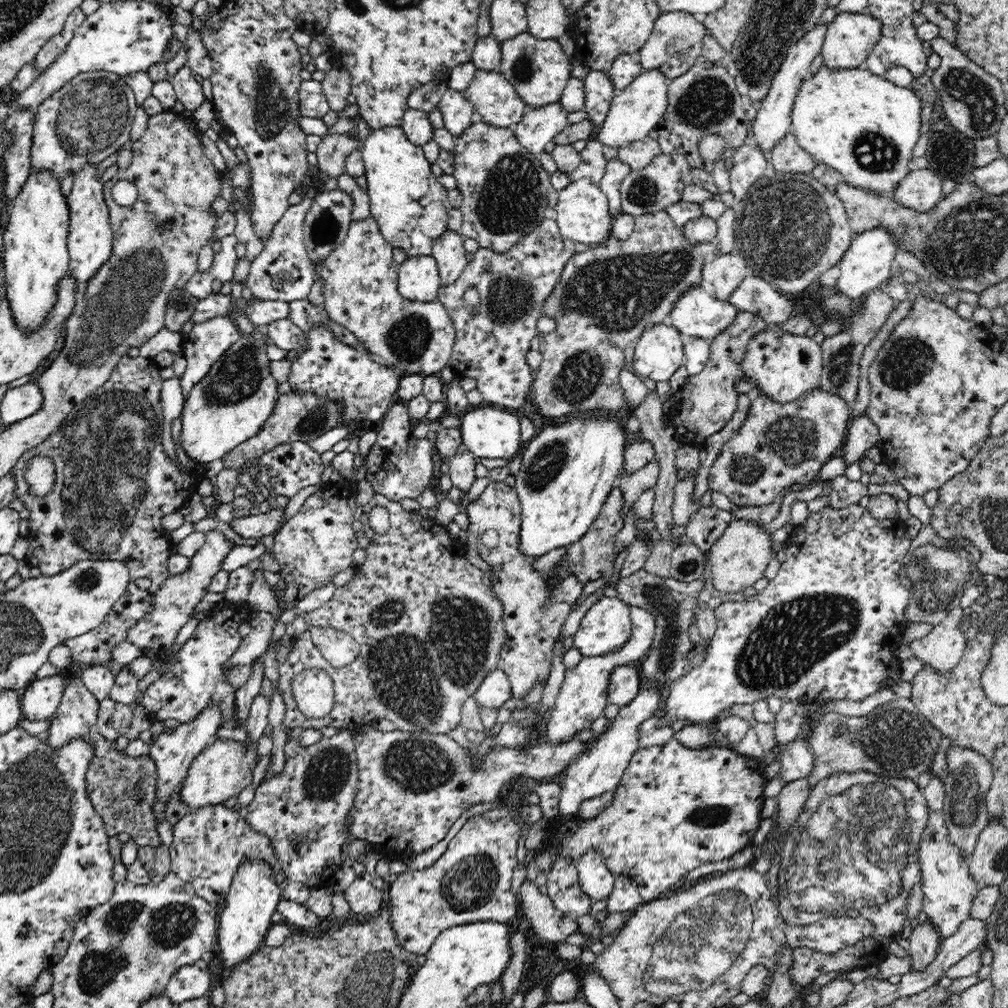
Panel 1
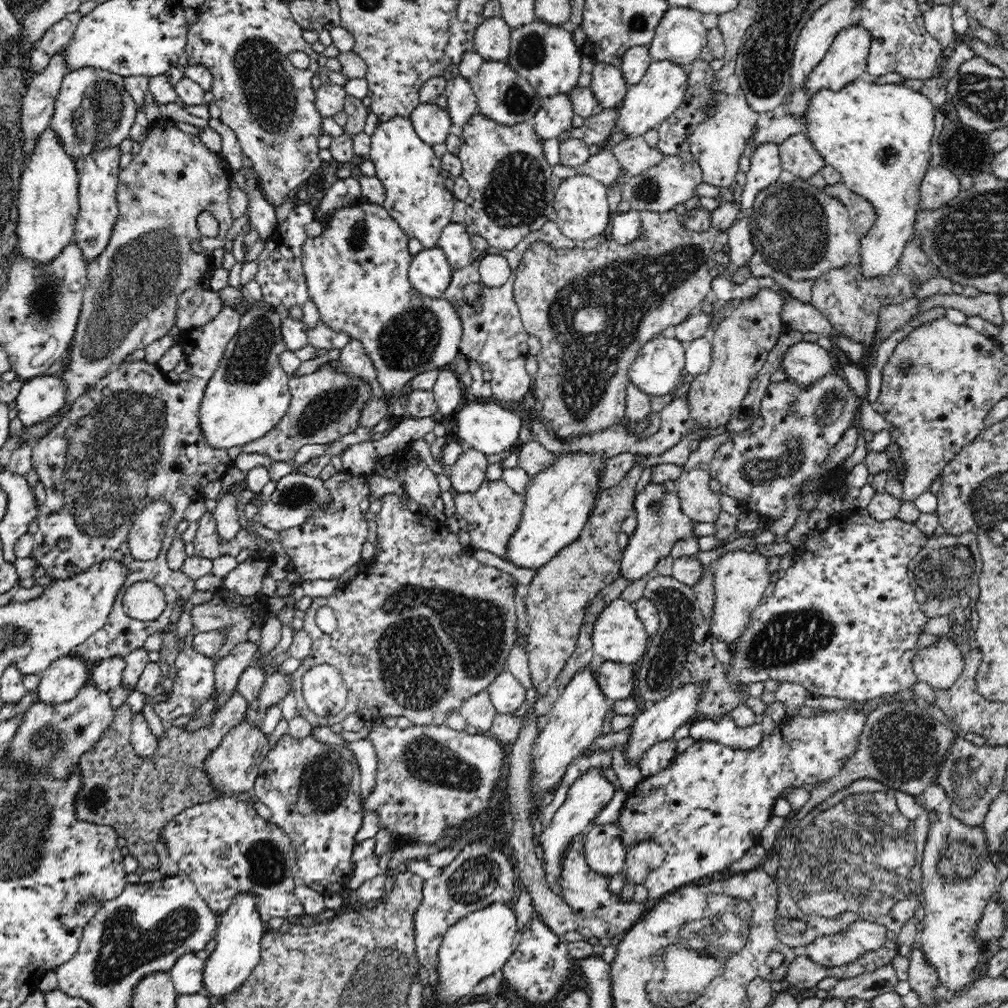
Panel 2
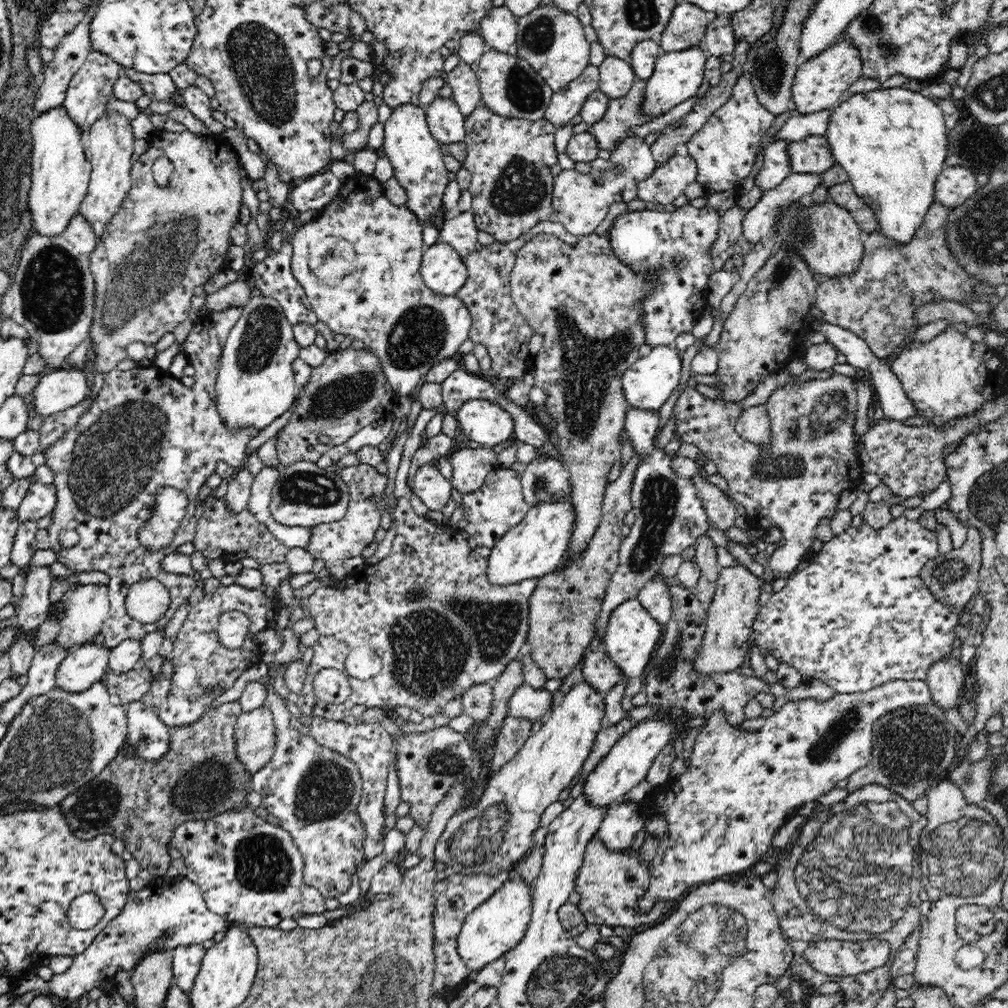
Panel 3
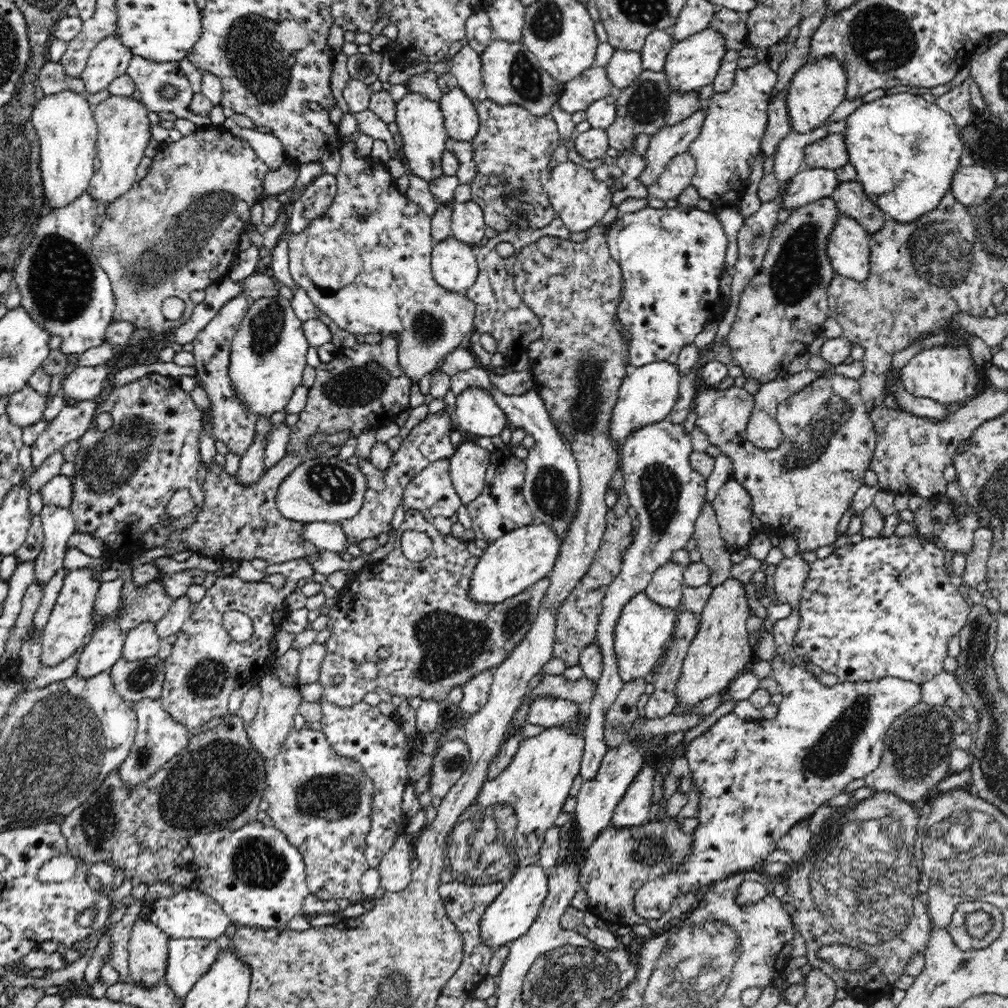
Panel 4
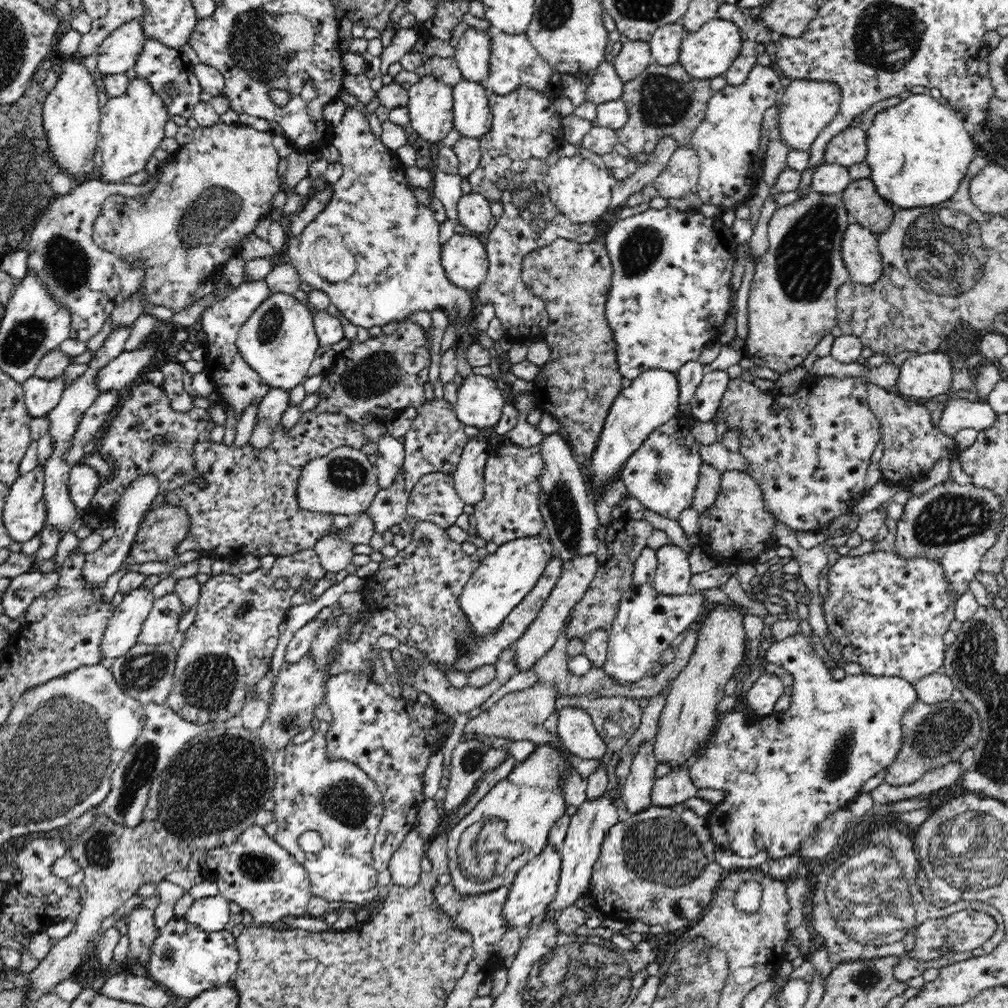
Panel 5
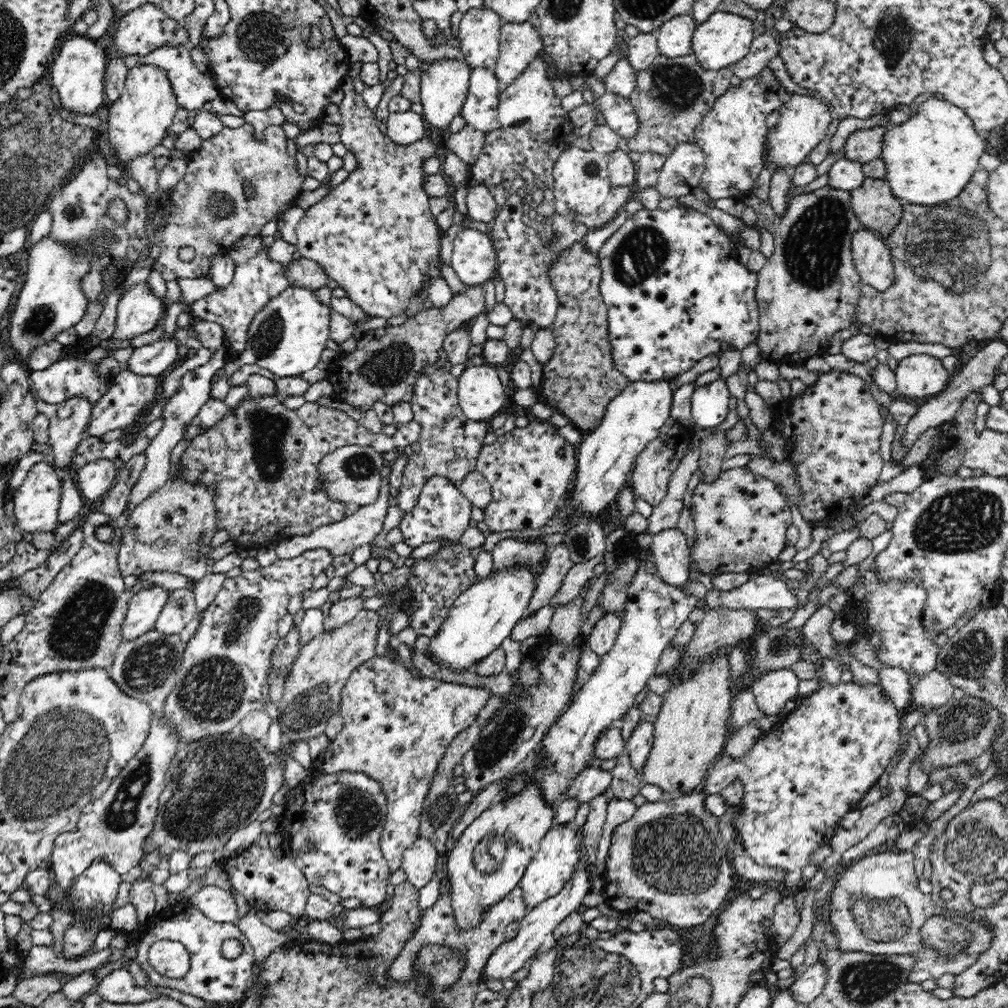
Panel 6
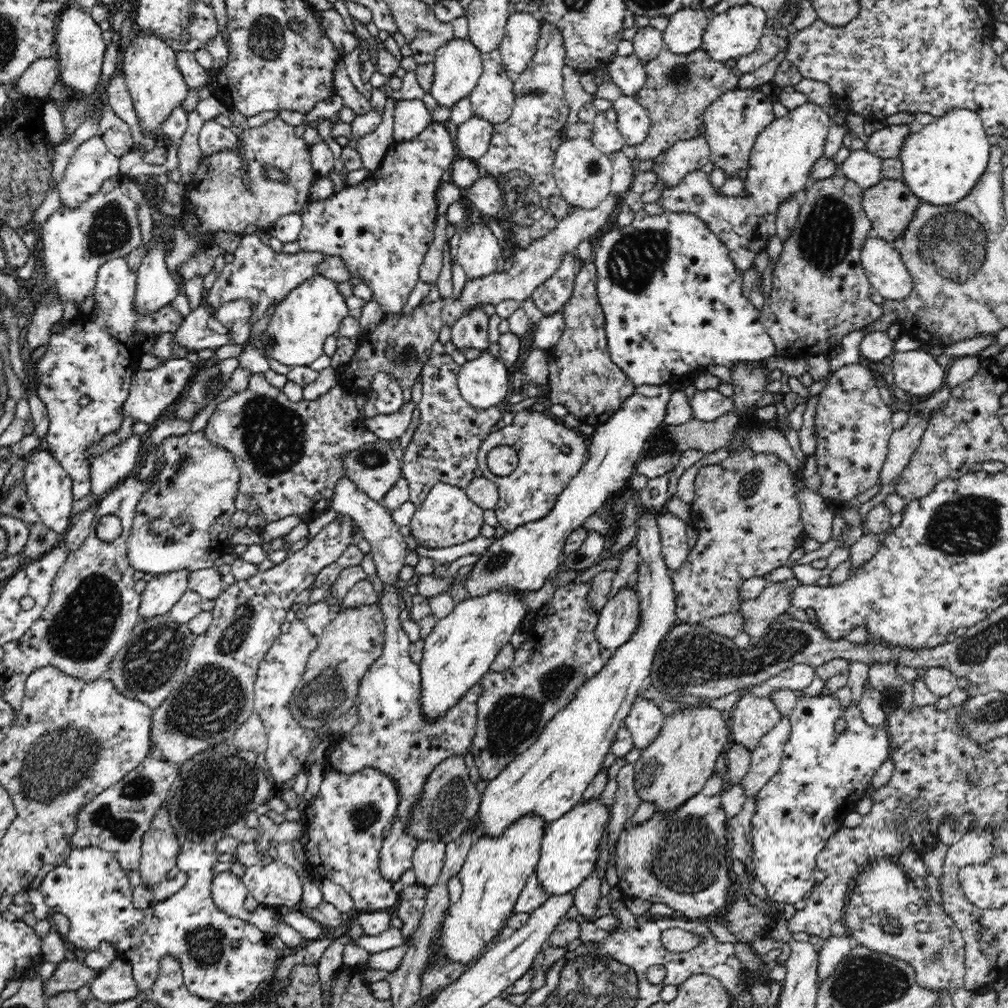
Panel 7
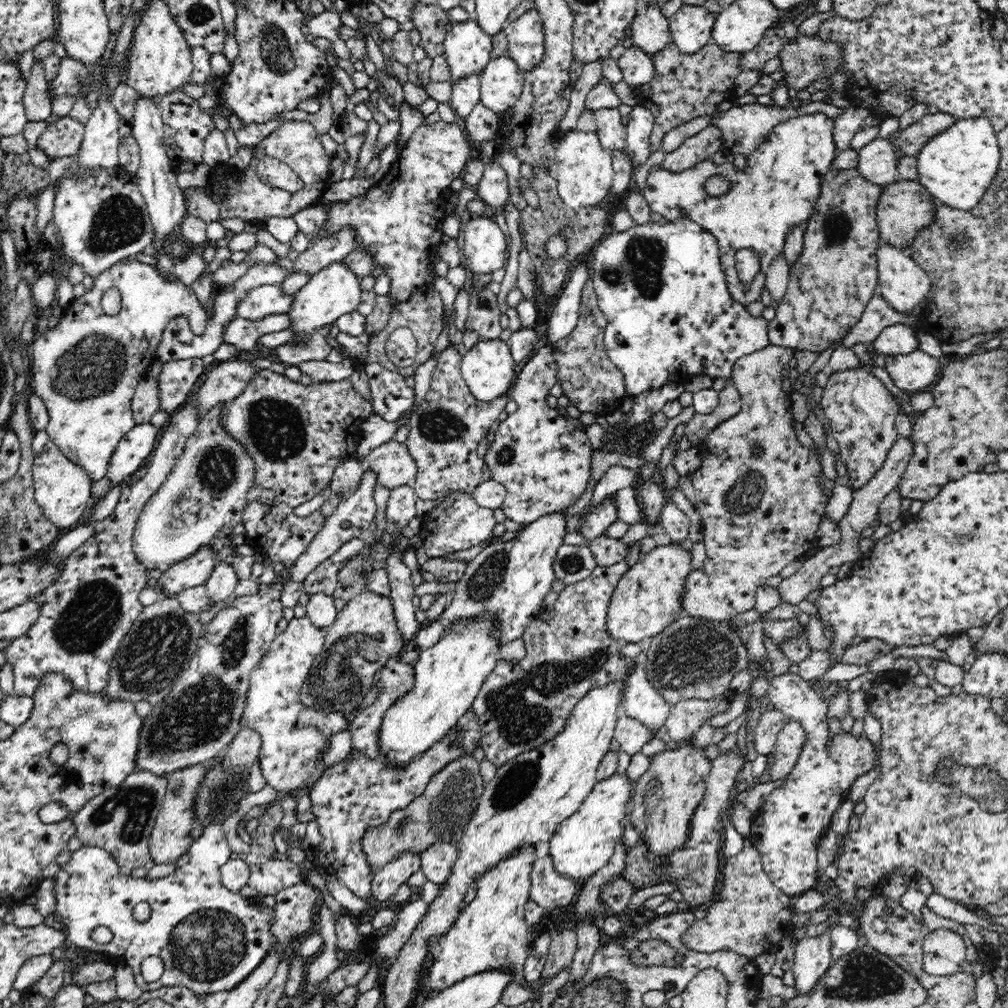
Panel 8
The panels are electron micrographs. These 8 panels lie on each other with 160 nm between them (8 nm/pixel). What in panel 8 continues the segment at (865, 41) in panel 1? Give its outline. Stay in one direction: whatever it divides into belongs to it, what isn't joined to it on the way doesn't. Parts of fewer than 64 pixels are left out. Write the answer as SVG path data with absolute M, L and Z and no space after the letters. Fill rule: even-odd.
M814 113L790 118L775 126L765 141L751 152L744 169L736 169L730 163L718 165L712 159L682 172L654 167L647 176L642 195L649 212L661 214L667 221L688 217L716 237L730 296L747 307L751 302L761 300L766 290L768 269L783 254L790 230L806 225L814 214L821 180L833 167L838 151L832 118L828 115ZM714 174L723 174L731 180L730 190L722 196L706 194L705 182ZM740 249L752 249L759 254L760 268L748 292L744 291L735 267L735 254Z

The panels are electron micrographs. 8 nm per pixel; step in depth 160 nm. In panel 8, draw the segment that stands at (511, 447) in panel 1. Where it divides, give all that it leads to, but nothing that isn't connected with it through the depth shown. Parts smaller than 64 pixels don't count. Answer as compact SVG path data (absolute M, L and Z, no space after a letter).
M480 338L463 356L461 372L470 393L480 401L489 402L508 393L510 384L513 383L513 377L516 378L516 372L514 372L516 364L506 340Z

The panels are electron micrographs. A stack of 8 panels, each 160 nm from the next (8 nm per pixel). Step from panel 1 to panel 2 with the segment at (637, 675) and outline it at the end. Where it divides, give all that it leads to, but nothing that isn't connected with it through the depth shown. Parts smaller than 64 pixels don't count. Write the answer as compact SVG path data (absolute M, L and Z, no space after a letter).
M595 659L592 671L604 696L614 702L628 698L634 691L636 666Z

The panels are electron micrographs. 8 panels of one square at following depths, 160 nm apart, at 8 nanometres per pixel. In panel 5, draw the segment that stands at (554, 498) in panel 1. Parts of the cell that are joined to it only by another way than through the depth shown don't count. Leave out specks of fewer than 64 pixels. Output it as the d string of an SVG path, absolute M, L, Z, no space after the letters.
M534 535L503 543L495 553L481 560L458 598L458 604L464 611L466 621L477 640L484 640L486 636L490 636L504 622L513 608L524 600L524 597L536 586L550 556L553 555L554 548L549 539Z

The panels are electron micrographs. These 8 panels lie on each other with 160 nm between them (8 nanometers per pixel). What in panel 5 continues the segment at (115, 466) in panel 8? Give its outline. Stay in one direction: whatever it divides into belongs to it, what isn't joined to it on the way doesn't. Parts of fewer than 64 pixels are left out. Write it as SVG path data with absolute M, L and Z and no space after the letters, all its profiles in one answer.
M81 463L74 465L69 474L70 497L74 505L86 510L92 504L101 480L94 467Z

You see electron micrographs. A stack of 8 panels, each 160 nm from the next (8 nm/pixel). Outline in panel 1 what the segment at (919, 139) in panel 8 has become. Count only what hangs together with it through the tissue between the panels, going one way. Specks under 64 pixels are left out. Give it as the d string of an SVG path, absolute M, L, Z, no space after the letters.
M788 133L772 149L772 166L778 173L811 173L818 162Z

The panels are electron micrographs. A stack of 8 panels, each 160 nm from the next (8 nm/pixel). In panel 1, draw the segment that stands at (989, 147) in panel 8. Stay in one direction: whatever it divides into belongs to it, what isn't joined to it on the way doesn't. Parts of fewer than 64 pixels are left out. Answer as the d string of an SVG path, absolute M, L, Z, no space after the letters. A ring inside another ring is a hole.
M824 66L817 74L814 74L811 78L807 78L801 84L793 104L791 126L793 126L793 134L797 138L797 142L800 143L800 146L808 152L816 162L823 163L837 170L844 177L844 182L858 188L870 190L876 193L876 195L892 197L893 192L899 187L900 181L904 180L904 177L911 171L909 165L911 161L915 159L913 156L914 147L921 136L921 112L922 101L911 88L896 86L896 84L890 82L888 79L876 76L864 67L832 70ZM885 226L864 232L863 235L854 235L851 245L839 262L840 276L837 279L839 291L849 298L860 298L880 289L881 285L891 278L890 271L895 262L898 247L899 244L893 232Z

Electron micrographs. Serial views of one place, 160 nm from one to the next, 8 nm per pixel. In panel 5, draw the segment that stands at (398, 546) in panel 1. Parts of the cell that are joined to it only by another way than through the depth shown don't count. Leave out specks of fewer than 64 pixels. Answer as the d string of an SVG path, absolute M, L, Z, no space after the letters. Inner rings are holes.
M420 521L415 526L415 533L409 546L403 551L398 551L395 557L386 559L383 563L380 563L378 571L365 581L362 592L368 603L369 608L367 610L371 617L367 620L366 626L362 631L362 636L360 636L360 640L356 644L349 644L349 642L342 640L342 636L340 637L337 647L337 657L329 668L329 674L332 677L344 672L370 674L370 671L366 671L366 666L368 666L368 660L371 660L372 645L383 634L392 634L400 643L416 647L420 652L425 653L432 662L435 662L437 668L442 672L446 668L453 666L456 670L460 670L460 672L469 673L474 668L480 668L484 664L495 664L502 650L506 650L506 648L518 641L528 630L532 622L534 622L540 609L550 596L552 589L556 586L558 579L562 576L564 562L555 553L553 556L550 556L550 560L548 560L542 576L536 582L536 586L524 597L524 600L516 608L513 608L513 611L504 619L504 622L490 636L486 636L484 640L477 640L475 634L472 633L472 629L470 629L470 625L468 625L468 621L466 621L464 611L462 611L458 604L458 598L465 584L473 575L473 572L479 567L480 562L481 559L477 555L464 553L462 545L450 539L450 535L448 535L448 531L445 528L440 528L437 524ZM414 624L422 624L422 626L426 627L428 638L424 642L415 642L410 639L408 632Z

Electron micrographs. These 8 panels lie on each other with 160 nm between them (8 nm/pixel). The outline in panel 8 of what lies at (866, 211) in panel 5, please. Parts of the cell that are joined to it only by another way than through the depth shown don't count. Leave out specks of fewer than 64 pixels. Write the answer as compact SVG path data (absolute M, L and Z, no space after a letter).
M899 178L892 184L883 187L883 193L876 205L877 223L880 237L894 248L909 251L916 235L933 223L938 202L917 179Z

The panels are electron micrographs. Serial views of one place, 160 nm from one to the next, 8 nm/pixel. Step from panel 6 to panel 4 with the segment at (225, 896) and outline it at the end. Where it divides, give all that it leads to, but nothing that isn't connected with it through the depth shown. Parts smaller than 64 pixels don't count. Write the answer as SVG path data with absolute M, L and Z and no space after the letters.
M189 888L178 892L172 898L160 898L147 906L146 916L150 923L159 926L169 938L206 938L216 940L225 934L226 928L232 924L220 904L216 903L210 895L204 895L196 888Z

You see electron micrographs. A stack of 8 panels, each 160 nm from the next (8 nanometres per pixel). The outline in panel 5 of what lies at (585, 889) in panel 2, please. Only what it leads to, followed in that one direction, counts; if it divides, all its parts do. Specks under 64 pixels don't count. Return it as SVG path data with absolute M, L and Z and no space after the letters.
M685 803L674 806L648 805L627 820L618 821L604 838L600 856L594 864L592 898L602 916L616 921L642 921L660 925L665 932L681 932L698 922L714 900L724 869L717 860L718 845L707 827L707 818L698 816Z

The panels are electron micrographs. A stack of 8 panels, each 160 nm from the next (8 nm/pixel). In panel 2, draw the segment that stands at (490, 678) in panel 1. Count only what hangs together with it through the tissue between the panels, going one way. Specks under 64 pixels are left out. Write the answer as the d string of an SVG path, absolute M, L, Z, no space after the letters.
M508 670L501 672L490 683L487 691L500 714L515 714L526 702L527 688Z

